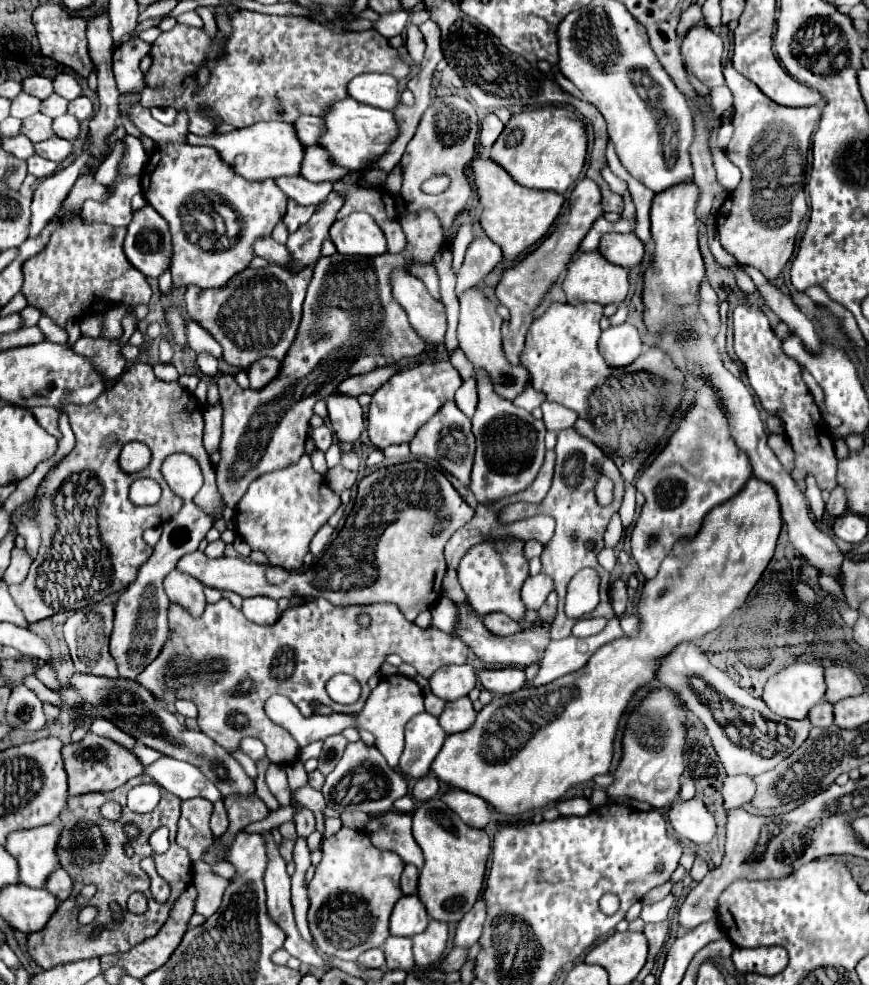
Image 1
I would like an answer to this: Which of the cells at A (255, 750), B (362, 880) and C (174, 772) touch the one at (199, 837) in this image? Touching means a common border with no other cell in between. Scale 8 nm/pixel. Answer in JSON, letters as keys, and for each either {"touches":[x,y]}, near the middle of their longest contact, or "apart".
{"A":"apart","B":"apart","C":{"touches":[198,796]}}

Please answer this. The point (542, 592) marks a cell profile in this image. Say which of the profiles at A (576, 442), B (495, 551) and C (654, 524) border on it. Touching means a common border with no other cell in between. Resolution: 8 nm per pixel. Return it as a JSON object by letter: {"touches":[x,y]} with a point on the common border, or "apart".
{"A":{"touches":[550,578]},"B":{"touches":[521,596]},"C":"apart"}

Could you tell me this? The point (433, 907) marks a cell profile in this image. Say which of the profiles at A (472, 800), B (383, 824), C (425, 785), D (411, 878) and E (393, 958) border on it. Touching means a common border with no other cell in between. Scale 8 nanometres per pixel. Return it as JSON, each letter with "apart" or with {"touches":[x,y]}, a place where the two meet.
{"A":{"touches":[459,816]},"B":{"touches":[416,841]},"C":{"touches":[428,799]},"D":{"touches":[417,882]},"E":"apart"}

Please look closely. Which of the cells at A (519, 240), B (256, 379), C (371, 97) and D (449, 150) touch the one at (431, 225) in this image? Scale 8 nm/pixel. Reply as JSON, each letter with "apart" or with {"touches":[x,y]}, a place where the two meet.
{"A":"apart","B":{"touches":[268,381]},"C":"apart","D":{"touches":[437,217]}}

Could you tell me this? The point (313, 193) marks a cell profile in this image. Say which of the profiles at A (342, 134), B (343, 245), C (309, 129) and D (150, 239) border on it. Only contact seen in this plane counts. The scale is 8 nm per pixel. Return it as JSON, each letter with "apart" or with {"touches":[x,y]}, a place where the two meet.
{"A":"apart","B":"apart","C":"apart","D":"apart"}

